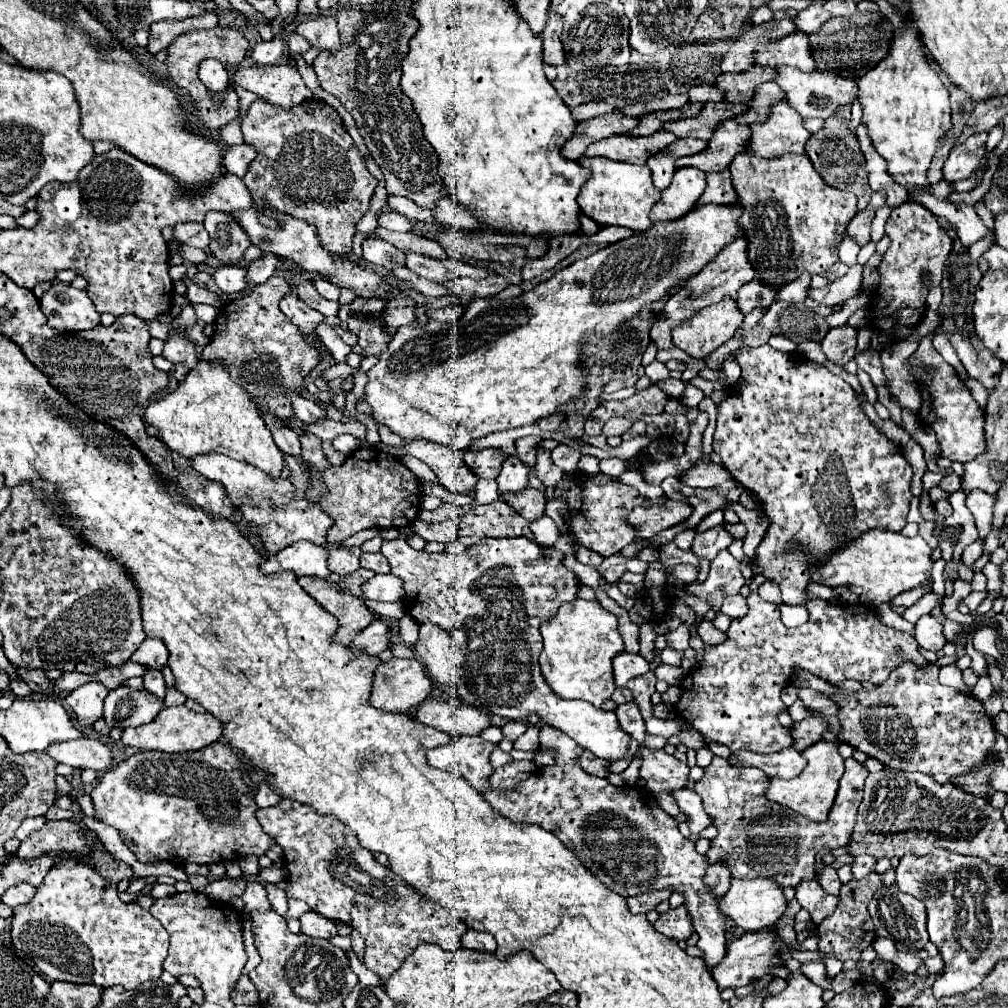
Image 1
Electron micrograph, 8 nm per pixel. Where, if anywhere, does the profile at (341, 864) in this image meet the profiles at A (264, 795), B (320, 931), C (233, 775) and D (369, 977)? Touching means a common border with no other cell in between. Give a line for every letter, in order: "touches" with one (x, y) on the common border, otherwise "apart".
A: touches (271, 805)
B: touches (323, 915)
C: touches (263, 828)
D: touches (372, 971)

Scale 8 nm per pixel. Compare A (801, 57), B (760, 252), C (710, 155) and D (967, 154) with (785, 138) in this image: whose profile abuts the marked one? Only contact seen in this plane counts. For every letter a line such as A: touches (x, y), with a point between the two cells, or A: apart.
A: apart
B: touches (773, 156)
C: touches (746, 139)
D: apart

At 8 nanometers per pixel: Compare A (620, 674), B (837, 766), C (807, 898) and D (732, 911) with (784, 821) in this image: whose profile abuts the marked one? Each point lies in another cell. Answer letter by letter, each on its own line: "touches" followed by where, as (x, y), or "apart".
A: apart
B: touches (800, 813)
C: touches (803, 880)
D: touches (760, 877)

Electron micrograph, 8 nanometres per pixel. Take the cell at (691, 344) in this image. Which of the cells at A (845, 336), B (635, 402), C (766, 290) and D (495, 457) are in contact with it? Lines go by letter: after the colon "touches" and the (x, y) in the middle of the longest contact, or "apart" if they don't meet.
A: apart
B: apart
C: touches (737, 307)
D: apart

